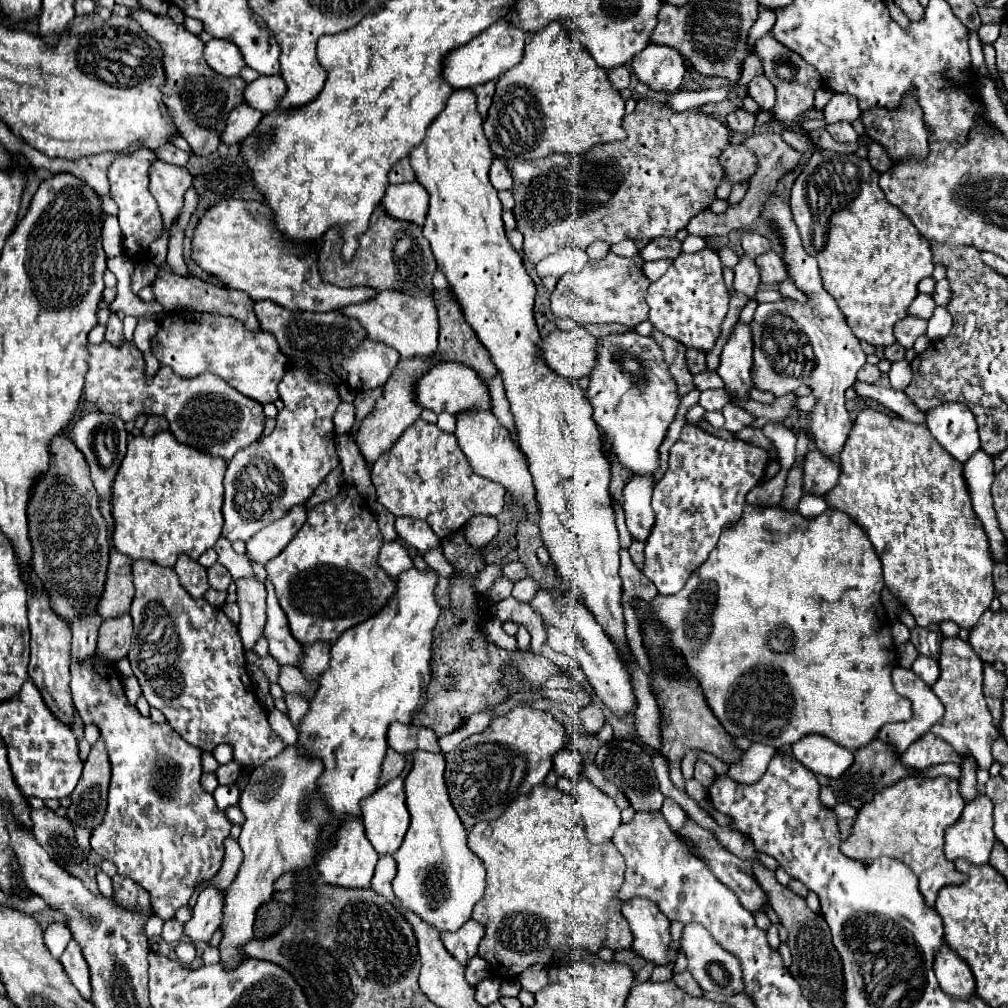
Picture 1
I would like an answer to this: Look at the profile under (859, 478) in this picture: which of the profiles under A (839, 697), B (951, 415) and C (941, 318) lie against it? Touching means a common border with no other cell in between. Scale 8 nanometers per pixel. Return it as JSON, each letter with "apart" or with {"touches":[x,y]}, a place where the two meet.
{"A":{"touches":[868,538]},"B":{"touches":[941,444]},"C":"apart"}

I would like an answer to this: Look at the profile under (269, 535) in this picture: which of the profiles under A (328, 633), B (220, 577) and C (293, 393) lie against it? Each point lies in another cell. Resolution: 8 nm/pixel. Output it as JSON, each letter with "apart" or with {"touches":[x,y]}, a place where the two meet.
{"A":{"touches":[290,541]},"B":"apart","C":{"touches":[275,520]}}

